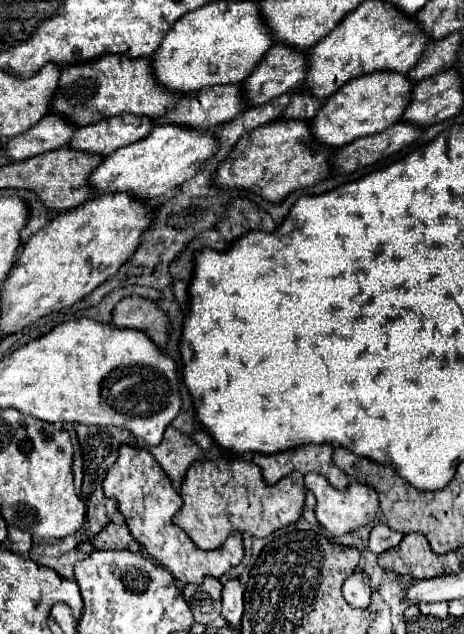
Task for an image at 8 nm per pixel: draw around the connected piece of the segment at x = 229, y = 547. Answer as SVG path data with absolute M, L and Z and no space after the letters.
M123 444L119 448L117 462L105 474L103 490L107 496L117 500L119 512L125 516L131 536L145 548L145 552L151 558L155 558L161 566L165 566L181 584L189 584L189 582L201 584L205 576L221 578L229 568L241 562L243 540L239 532L233 532L221 548L205 552L205 550L199 550L191 542L191 538L179 526L173 524L173 518L179 512L183 502L181 502L181 496L171 486L171 480L167 478L167 474L163 474L163 468L149 454L149 450Z

